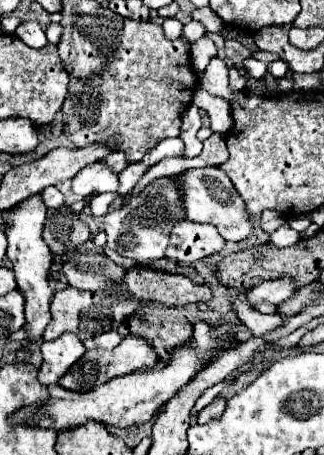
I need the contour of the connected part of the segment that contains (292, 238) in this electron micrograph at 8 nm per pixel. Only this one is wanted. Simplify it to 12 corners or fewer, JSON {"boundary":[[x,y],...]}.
{"boundary":[[288,224],[270,234],[266,244],[282,248],[296,244],[300,234]]}

